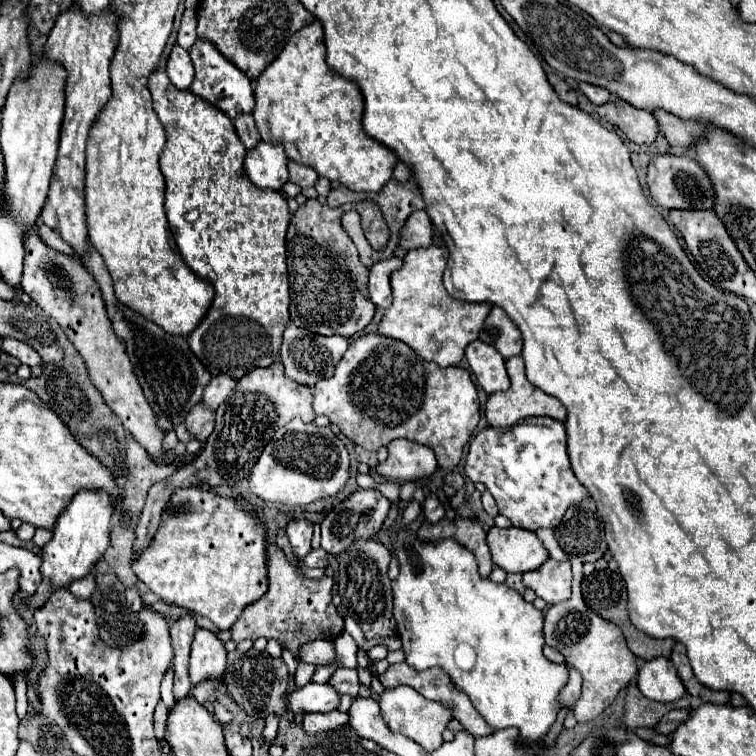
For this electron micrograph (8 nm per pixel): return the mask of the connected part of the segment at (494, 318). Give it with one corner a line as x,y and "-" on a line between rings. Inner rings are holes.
501,307
491,309
491,313
481,329
479,339
489,345
495,345
495,349
505,359
519,355
523,349
521,331
515,327
515,323
511,323
511,317

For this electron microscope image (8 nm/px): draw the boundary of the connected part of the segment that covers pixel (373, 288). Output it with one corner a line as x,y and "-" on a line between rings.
391,257
385,261
379,261
371,267
371,275
369,275
369,297
377,307
389,307
393,301
391,295
391,285
389,285
389,277
395,269
401,267
401,259

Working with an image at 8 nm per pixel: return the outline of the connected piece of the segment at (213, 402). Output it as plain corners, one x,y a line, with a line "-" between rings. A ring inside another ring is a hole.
215,375
209,385
205,387
205,393
203,393
203,403
211,409
217,409
225,399
227,395
235,389
237,381
231,379
229,375

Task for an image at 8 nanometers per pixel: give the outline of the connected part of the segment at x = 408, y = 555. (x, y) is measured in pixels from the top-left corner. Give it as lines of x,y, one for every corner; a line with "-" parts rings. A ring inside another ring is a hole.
397,529
391,539
393,555
399,561
399,577
393,581
393,615
407,653
407,663
417,671
429,667
445,669
451,681
469,695
473,707
495,731
517,727
519,739
525,745
543,741
549,727
555,723
559,713
557,697
569,677
567,665
557,665
543,657
543,613
505,583
497,585
489,577
481,577
475,555
461,547
457,539
419,543
417,533
409,529

